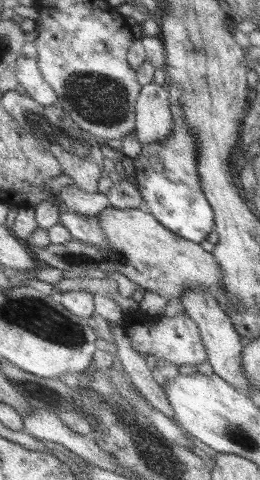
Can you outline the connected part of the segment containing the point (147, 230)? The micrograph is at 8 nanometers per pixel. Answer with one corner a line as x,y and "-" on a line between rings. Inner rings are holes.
109,207
97,215
101,228
105,232
105,241
101,245
85,244
72,241
66,245
49,244
47,248
37,248
25,243
47,266
58,269
65,279
79,278
79,274
90,269
104,273
120,272
133,284
145,290
162,295
165,299
178,297
182,299
183,292
197,286
210,291
219,303
229,312
235,312
236,303
226,295
223,284
223,269
215,260
213,251
205,251
199,243
183,239
169,228
164,227
153,215
138,209
115,209

